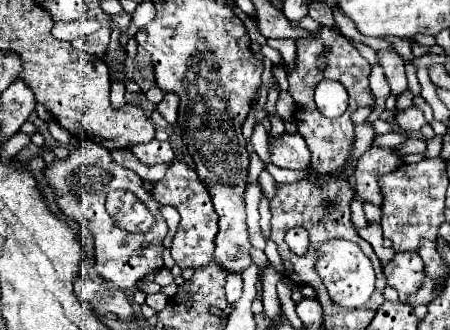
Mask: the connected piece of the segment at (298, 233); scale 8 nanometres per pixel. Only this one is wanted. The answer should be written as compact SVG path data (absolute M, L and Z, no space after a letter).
M293 228L293 230L287 232L285 242L289 244L289 248L291 248L297 256L303 256L303 254L307 254L307 250L309 250L309 232L305 232L303 228Z

